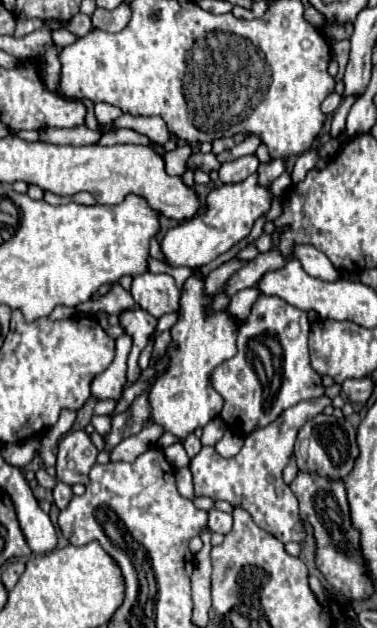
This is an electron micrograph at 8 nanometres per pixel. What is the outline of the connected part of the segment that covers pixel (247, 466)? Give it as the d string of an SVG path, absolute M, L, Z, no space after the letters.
M322 396L309 402L301 402L295 408L289 408L287 412L283 412L283 416L279 416L279 420L275 420L275 424L269 424L267 428L261 428L259 432L251 432L251 436L245 436L245 444L241 452L233 458L223 458L215 452L213 446L203 446L201 452L189 464L193 474L195 496L227 500L231 506L237 504L251 514L251 518L259 528L273 534L277 540L303 542L303 530L301 530L299 512L297 512L297 498L293 496L291 488L283 482L281 472L293 454L293 444L299 428L307 420L323 412L325 406L331 404L331 398Z

